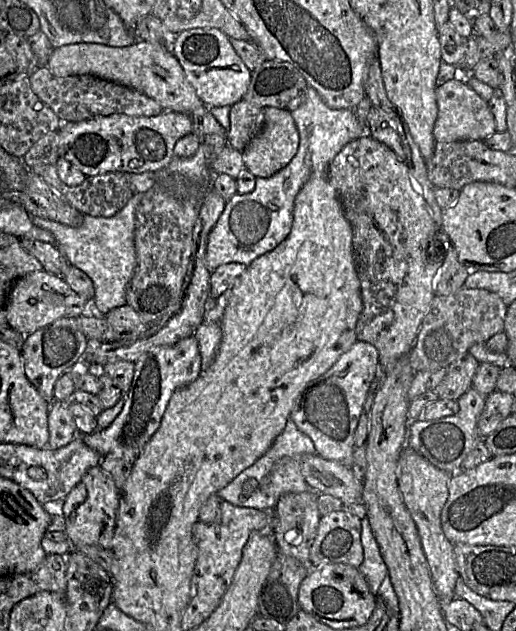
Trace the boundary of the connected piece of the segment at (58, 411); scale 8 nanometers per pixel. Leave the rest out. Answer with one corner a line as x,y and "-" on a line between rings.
54,400
49,407
48,428
51,450
57,450
67,446
78,434
73,416
69,411
70,402

